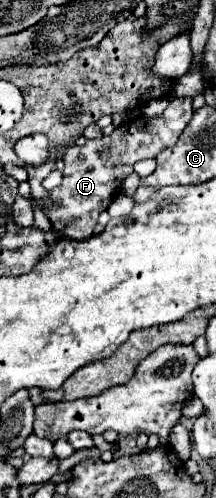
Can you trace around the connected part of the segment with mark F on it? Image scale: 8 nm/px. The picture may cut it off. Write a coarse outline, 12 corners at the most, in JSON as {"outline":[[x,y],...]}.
{"outline":[[192,99],[64,155],[48,219],[88,239],[140,159],[176,143]]}

